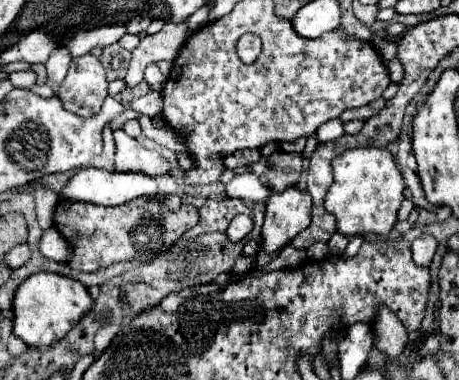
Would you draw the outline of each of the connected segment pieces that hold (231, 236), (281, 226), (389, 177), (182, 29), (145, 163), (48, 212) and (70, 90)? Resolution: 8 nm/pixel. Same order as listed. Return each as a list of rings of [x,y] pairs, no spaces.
[[[236,215],[236,217],[230,221],[228,229],[226,229],[228,241],[232,241],[232,243],[242,241],[244,237],[248,237],[248,233],[252,231],[252,227],[254,227],[254,221],[252,221],[248,215]]]
[[[288,187],[282,193],[270,193],[266,199],[266,219],[262,225],[262,249],[276,255],[302,229],[310,225],[312,197],[308,191]]]
[[[352,149],[342,153],[334,159],[334,183],[330,185],[324,207],[328,213],[336,215],[338,231],[346,237],[366,237],[366,235],[378,235],[386,237],[394,223],[400,203],[404,201],[404,179],[400,169],[394,163],[394,157],[388,149]]]
[[[166,23],[162,27],[162,31],[159,31],[156,35],[142,37],[140,45],[132,51],[130,67],[128,67],[128,73],[124,77],[126,87],[132,89],[138,83],[142,83],[144,69],[150,63],[159,61],[174,62],[176,57],[178,57],[178,53],[180,53],[180,49],[182,49],[186,33],[188,33],[186,23],[182,23],[182,25]]]
[[[122,129],[114,131],[114,139],[116,139],[116,169],[118,171],[138,169],[148,173],[150,177],[170,175],[170,163],[158,151],[142,147],[136,139],[128,137]]]
[[[42,187],[34,189],[36,191],[36,213],[38,213],[38,223],[41,229],[48,229],[53,226],[54,205],[58,203],[58,195],[54,191],[44,191]]]
[[[82,55],[72,59],[66,79],[56,89],[56,97],[62,101],[62,105],[80,117],[96,115],[106,95],[106,69],[94,55]]]

